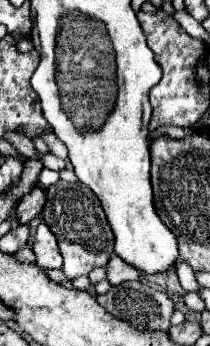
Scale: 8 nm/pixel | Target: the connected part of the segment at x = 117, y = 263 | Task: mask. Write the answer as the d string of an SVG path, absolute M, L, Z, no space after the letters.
M117 254L111 256L109 264L105 266L105 272L107 272L109 284L113 284L113 286L121 284L121 282L127 282L127 280L139 280L139 276L141 276L133 266L123 262Z

